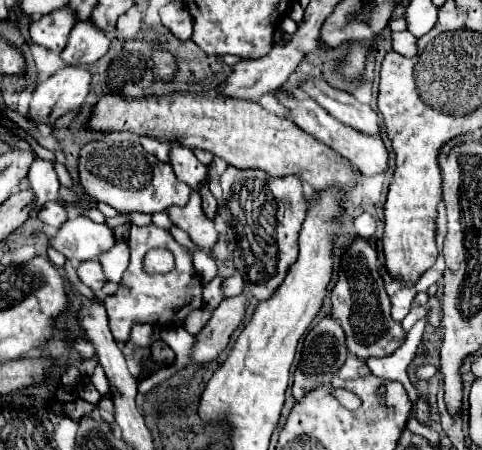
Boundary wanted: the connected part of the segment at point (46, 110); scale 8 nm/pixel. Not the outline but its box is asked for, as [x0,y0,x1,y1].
[29,65,91,123]

